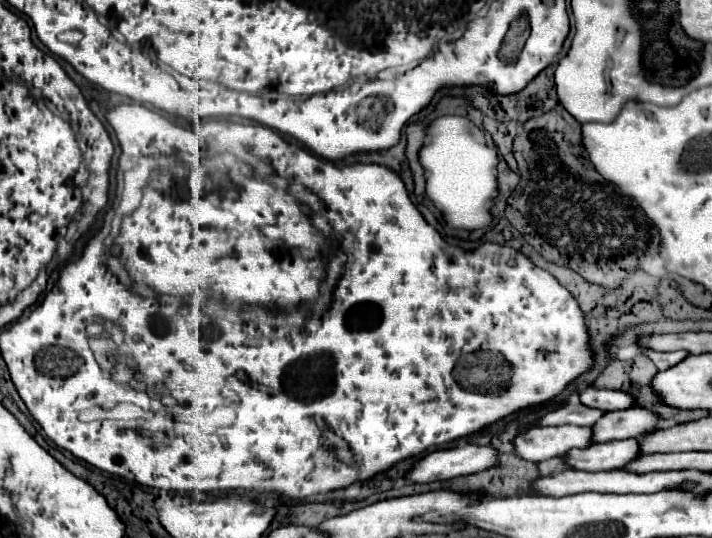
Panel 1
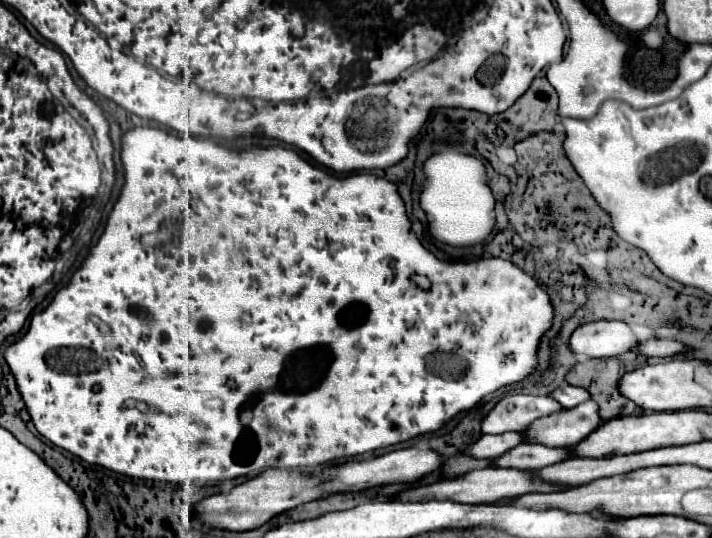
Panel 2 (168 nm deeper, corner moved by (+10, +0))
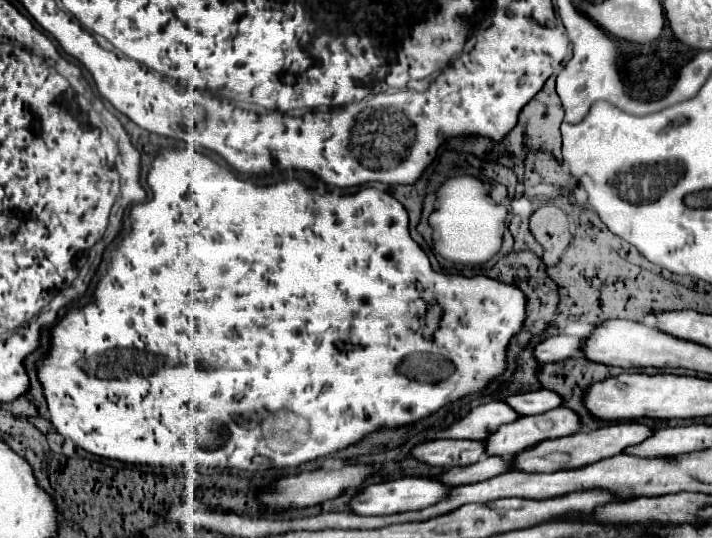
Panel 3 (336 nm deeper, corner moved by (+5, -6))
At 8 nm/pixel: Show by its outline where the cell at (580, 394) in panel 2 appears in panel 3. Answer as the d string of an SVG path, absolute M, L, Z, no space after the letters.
M549 389L529 391L529 393L521 393L521 395L509 395L503 401L509 403L517 413L523 413L523 415L537 415L537 413L545 413L545 411L551 411L551 409L563 405L561 395L557 395Z

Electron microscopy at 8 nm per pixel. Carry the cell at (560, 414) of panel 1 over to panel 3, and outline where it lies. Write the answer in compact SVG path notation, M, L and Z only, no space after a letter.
M491 401L487 405L475 407L467 417L453 423L445 431L437 431L433 439L477 439L485 441L491 433L495 433L501 425L517 421L521 415L515 413L505 401Z

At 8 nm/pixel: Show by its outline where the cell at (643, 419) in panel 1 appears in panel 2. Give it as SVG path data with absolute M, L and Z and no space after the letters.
M580 403L578 407L558 411L526 427L532 435L532 443L542 443L546 447L572 447L572 443L582 441L602 423L596 403Z

